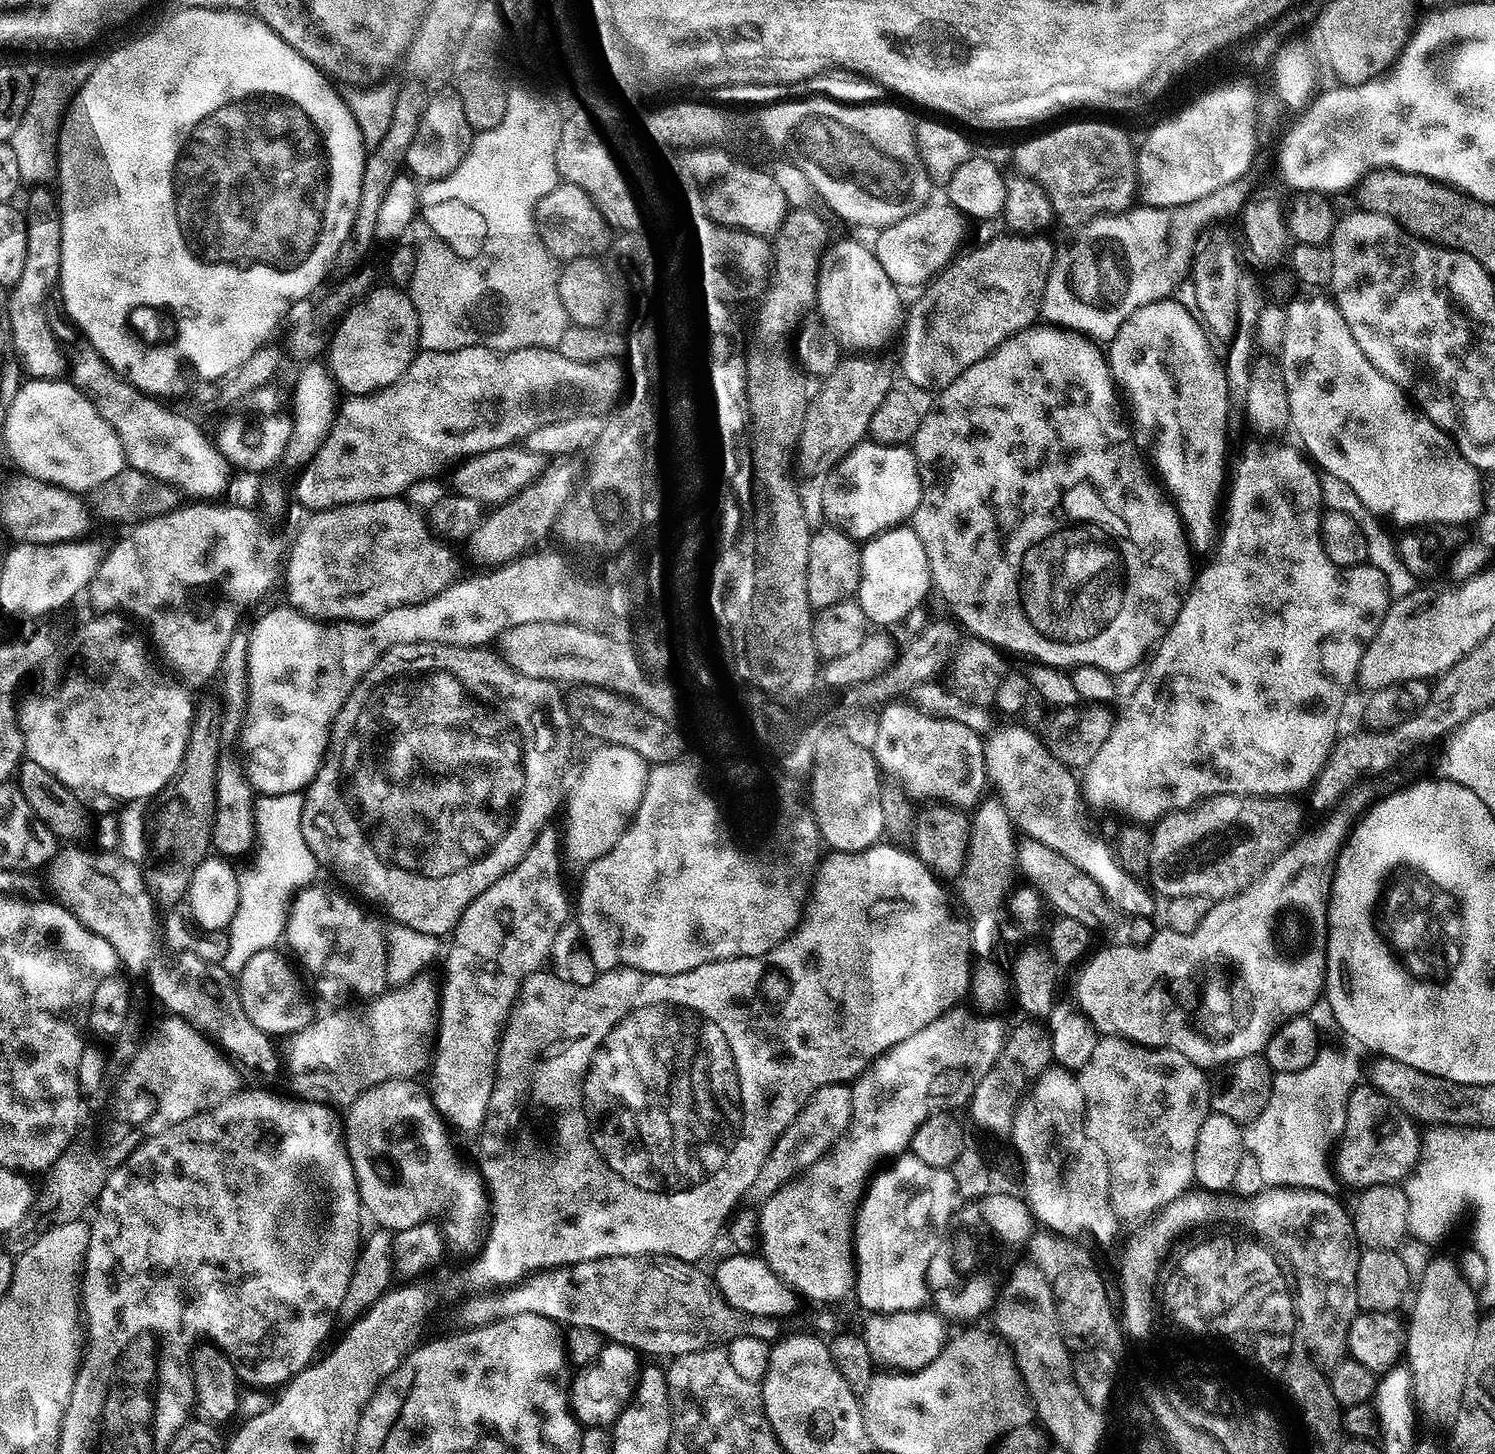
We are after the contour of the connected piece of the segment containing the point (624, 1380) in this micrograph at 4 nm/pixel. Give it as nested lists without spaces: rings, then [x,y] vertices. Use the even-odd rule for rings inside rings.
[[[605,1343],[602,1354],[594,1363],[581,1367],[570,1384],[570,1407],[573,1416],[584,1428],[611,1429],[622,1410],[636,1394],[642,1371],[641,1357],[636,1349],[625,1344]],[[573,1383],[573,1384],[572,1384]]]

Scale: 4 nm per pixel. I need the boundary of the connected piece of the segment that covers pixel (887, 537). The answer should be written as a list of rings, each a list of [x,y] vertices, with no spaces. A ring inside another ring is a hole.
[[[911,526],[891,528],[867,541],[860,549],[860,590],[858,599],[866,610],[869,625],[888,626],[904,620],[933,591],[932,571],[922,538]]]

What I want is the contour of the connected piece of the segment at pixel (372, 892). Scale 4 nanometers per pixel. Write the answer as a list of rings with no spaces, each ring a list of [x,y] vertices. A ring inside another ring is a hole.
[[[396,644],[381,654],[378,662],[374,662],[374,666],[370,666],[367,674],[354,686],[342,710],[338,710],[320,769],[303,793],[302,838],[317,865],[321,869],[329,868],[346,887],[353,888],[361,896],[361,901],[377,904],[389,916],[389,921],[422,930],[422,934],[447,937],[462,918],[466,906],[470,906],[482,890],[498,882],[502,874],[522,862],[538,834],[549,827],[548,818],[552,810],[559,809],[562,804],[560,771],[568,760],[567,728],[570,728],[570,721],[561,707],[556,706],[552,712],[554,690],[549,681],[526,678],[526,674],[518,674],[495,655],[492,656],[474,646],[452,648],[449,644],[434,644],[431,648],[427,644]]]

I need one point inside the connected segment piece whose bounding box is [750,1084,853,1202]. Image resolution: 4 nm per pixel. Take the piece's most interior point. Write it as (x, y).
(825, 1116)

